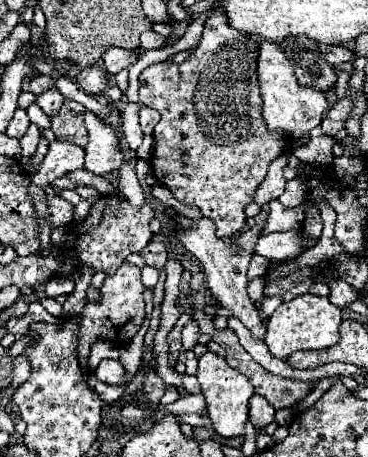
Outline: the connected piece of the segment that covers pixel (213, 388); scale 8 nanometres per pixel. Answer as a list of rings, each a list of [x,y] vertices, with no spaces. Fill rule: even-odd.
[[[207,352],[199,358],[197,380],[201,384],[201,394],[205,396],[209,418],[213,422],[213,430],[223,438],[235,438],[245,434],[245,422],[249,416],[249,398],[253,396],[251,382],[239,372],[233,370],[221,356]]]

